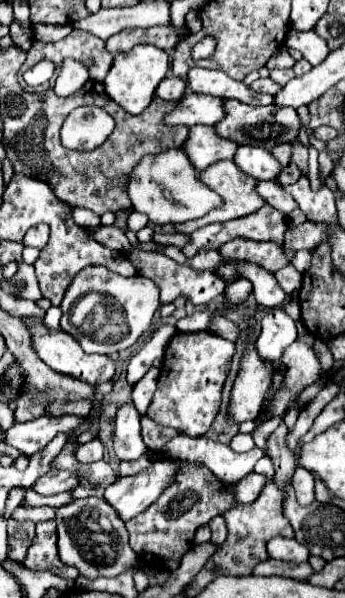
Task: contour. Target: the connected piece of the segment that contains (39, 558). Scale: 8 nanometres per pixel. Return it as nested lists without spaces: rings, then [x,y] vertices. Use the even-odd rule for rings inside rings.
[[[53,522],[37,524],[37,536],[29,546],[23,566],[29,570],[53,570],[69,580],[75,580],[79,576],[77,568],[61,564],[57,556],[57,526]]]

